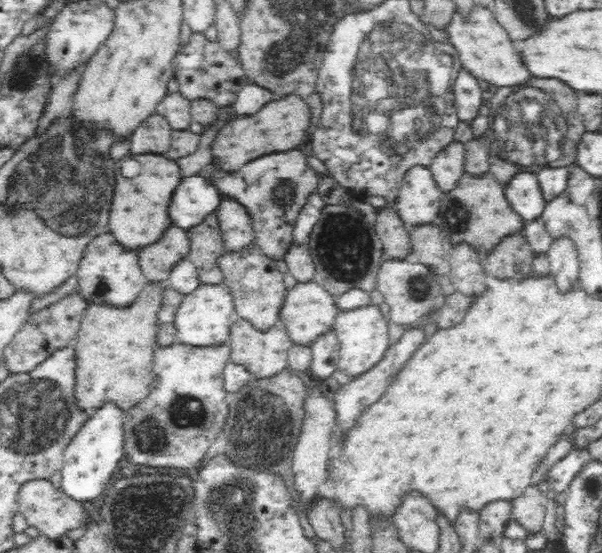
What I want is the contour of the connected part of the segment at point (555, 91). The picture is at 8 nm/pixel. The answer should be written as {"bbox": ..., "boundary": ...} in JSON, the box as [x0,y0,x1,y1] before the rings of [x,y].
{"bbox":[467,78,586,172],"boundary":[[[531,78],[520,86],[490,88],[488,91],[481,90],[481,112],[489,118],[489,130],[482,132],[479,142],[475,142],[483,144],[483,148],[467,148],[469,158],[471,154],[479,154],[479,158],[483,160],[485,156],[505,159],[520,170],[532,169],[535,172],[541,169],[541,161],[550,163],[557,160],[557,167],[573,164],[577,144],[586,131],[582,119],[575,111],[578,104],[573,88],[565,86],[557,78]]]}

